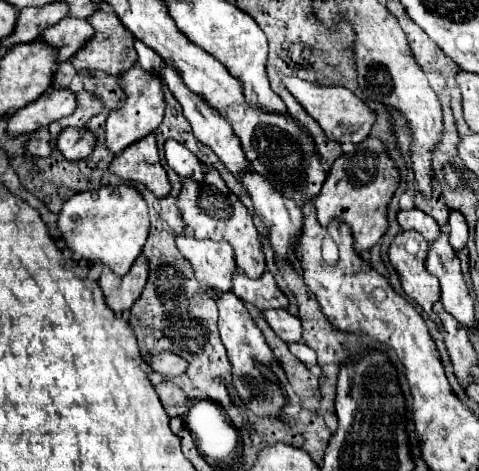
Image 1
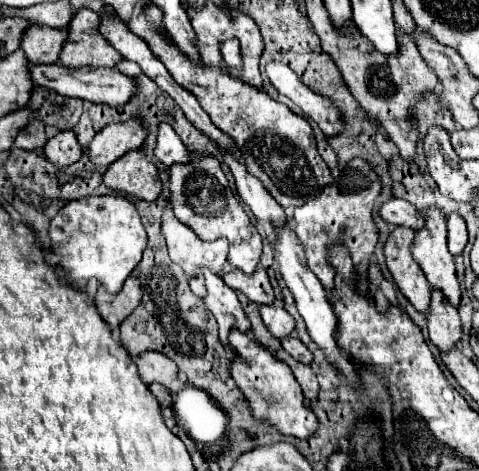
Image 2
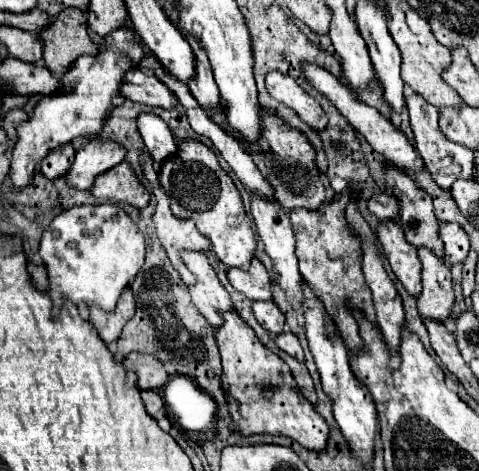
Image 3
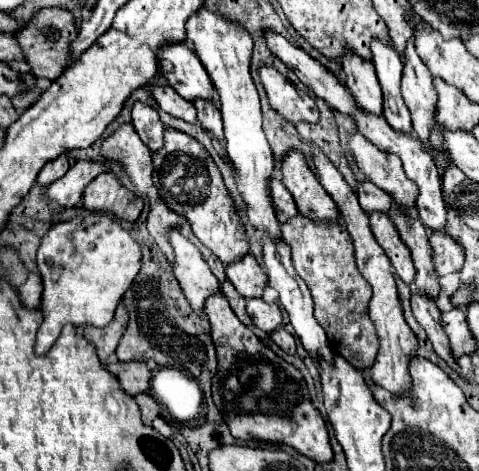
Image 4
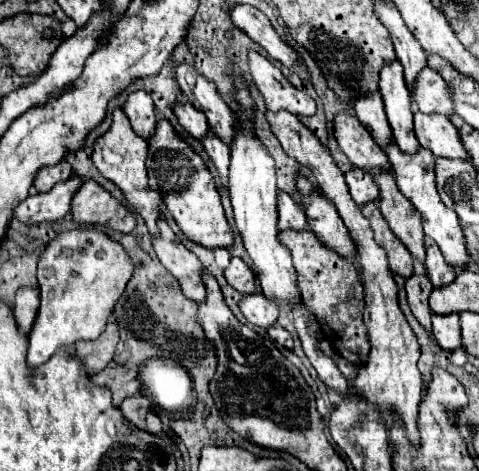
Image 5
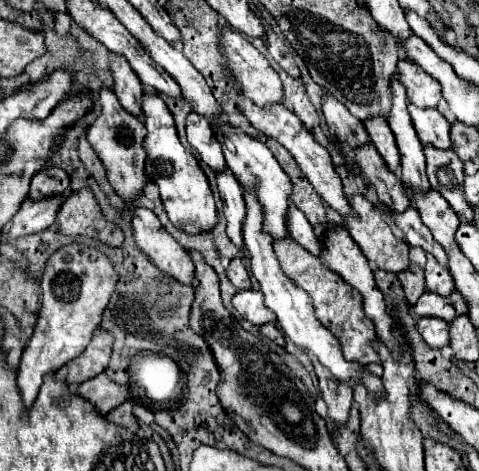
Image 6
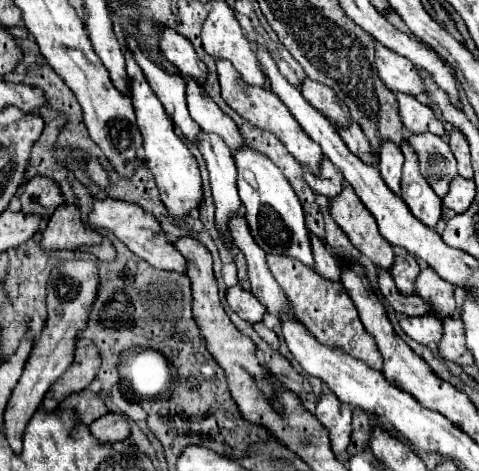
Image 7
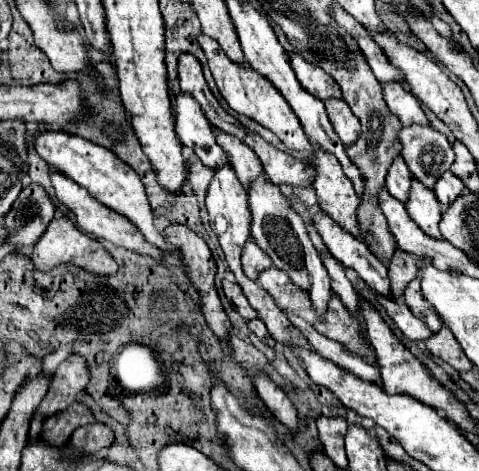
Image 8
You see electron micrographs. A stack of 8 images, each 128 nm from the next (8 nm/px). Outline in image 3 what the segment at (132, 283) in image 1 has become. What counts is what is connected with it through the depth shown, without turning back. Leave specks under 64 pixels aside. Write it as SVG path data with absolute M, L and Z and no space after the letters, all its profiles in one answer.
M126 288L112 312L104 312L104 310L96 308L96 304L90 306L90 322L96 326L100 338L106 344L110 344L112 340L116 340L120 336L124 324L132 318L134 308L136 308L134 296L132 296L130 288Z

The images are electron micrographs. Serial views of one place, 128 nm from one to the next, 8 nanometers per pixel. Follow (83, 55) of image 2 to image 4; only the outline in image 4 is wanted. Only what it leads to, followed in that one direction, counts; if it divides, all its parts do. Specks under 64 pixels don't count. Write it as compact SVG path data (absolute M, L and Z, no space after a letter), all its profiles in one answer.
M44 8L38 14L34 14L20 32L16 32L16 38L24 50L26 62L32 66L32 74L36 78L44 76L48 80L56 80L64 68L68 66L68 44L76 38L78 26L64 8Z

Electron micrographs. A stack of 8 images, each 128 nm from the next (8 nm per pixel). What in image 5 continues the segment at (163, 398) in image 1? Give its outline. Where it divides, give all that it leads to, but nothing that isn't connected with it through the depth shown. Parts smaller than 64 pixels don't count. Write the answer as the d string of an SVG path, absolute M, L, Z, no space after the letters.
M132 396L132 398L126 398L120 406L120 410L124 412L124 416L136 424L138 428L146 428L146 414L150 412L150 400L146 396Z

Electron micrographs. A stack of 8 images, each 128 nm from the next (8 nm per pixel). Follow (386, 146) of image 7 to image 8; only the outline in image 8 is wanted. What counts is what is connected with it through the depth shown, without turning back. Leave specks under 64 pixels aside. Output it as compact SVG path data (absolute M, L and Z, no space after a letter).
M396 156L396 160L392 162L392 168L388 170L388 176L386 176L388 192L394 198L398 198L400 202L406 202L408 190L410 190L410 178L412 178L412 174L408 172L408 166L404 164L404 158Z

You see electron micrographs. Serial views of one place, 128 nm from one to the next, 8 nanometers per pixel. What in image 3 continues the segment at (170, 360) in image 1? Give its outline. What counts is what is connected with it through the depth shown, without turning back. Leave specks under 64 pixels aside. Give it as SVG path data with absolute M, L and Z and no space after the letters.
M132 352L124 358L124 366L128 370L136 372L140 390L148 390L148 388L160 390L160 388L164 388L164 384L170 378L170 374L164 370L164 364L160 364L160 360L156 360L150 354Z

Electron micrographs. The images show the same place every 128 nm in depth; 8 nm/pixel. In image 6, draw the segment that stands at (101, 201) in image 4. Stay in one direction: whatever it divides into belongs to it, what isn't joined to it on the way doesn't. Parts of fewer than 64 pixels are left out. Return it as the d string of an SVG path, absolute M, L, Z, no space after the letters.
M90 188L72 192L58 212L58 224L62 234L98 238L108 246L120 246L124 232L118 224L106 222L98 200Z

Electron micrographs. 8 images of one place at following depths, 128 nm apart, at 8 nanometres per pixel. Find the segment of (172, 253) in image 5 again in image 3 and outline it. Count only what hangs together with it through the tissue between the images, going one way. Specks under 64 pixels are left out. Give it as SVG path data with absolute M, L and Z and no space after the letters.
M184 252L182 254L188 268L198 276L198 282L190 286L190 296L200 314L212 324L212 328L222 326L222 314L234 310L232 300L226 288L220 284L214 268L208 264L208 258L202 252Z

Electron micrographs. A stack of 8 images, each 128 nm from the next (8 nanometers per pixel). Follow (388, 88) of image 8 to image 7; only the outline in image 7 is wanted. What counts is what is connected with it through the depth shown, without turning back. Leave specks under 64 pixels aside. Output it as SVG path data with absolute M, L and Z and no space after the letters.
M398 92L398 104L400 104L400 120L406 126L410 134L416 132L432 132L436 136L444 136L444 124L436 118L430 106L418 102L414 96Z

